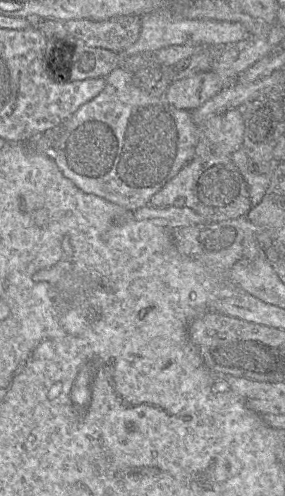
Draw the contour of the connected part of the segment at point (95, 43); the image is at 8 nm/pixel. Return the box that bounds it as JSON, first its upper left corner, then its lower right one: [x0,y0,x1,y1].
[64,16,142,54]

